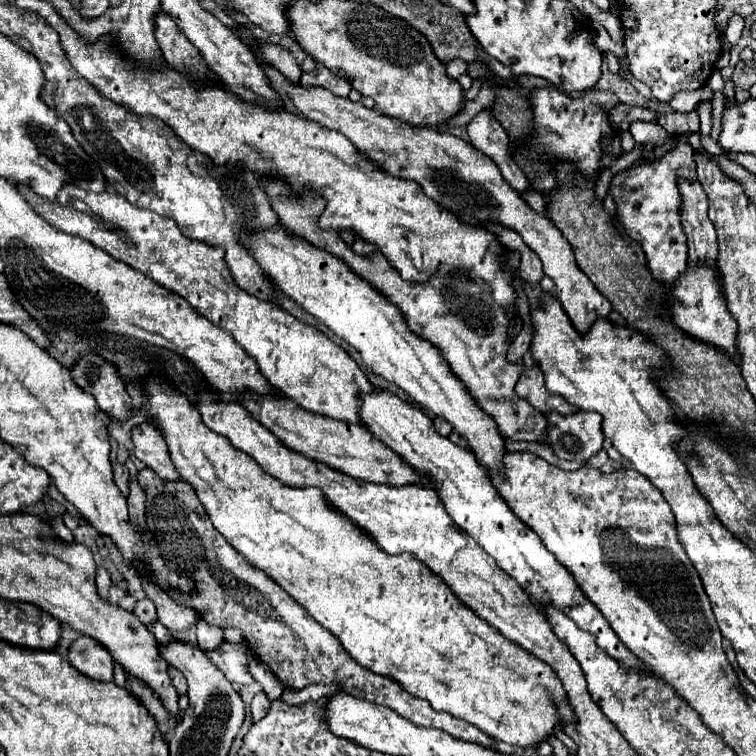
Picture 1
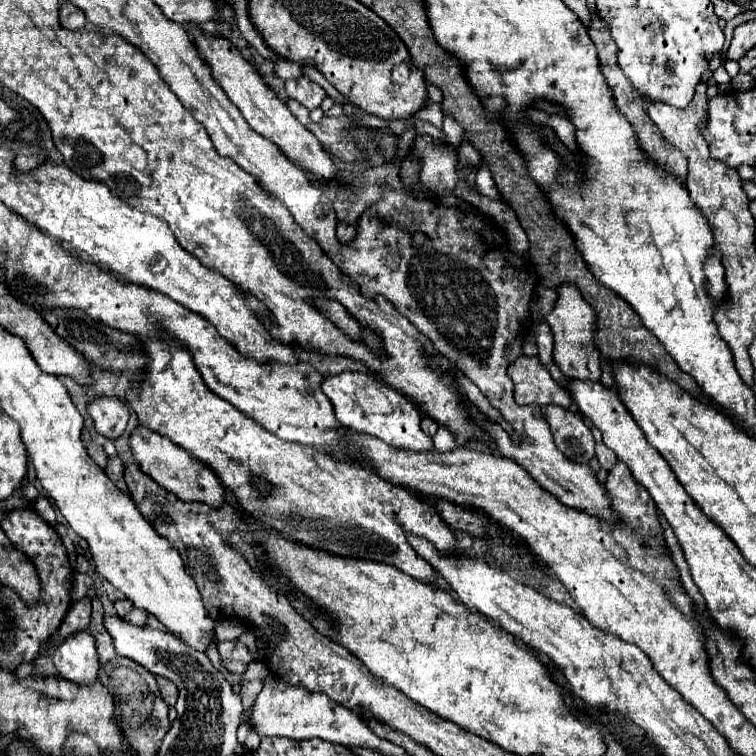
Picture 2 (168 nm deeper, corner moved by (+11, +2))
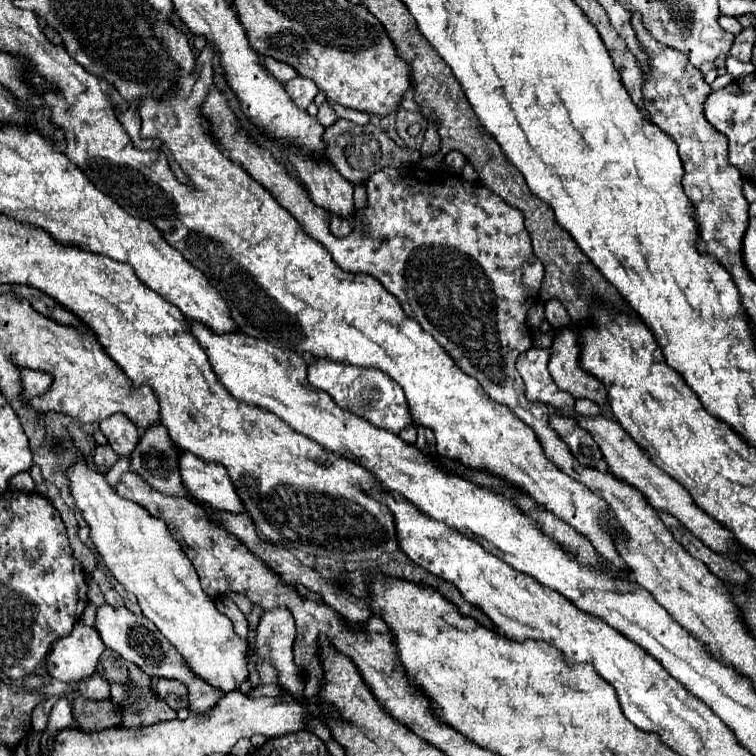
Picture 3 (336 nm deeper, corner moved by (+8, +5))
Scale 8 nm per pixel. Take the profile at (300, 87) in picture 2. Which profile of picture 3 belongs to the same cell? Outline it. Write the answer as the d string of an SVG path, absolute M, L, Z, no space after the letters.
M298 76L294 80L288 80L284 84L284 88L290 94L290 98L296 102L296 106L300 106L304 110L308 108L308 104L312 104L314 96L318 94L316 84L312 80L308 80L308 78L302 78L302 76Z

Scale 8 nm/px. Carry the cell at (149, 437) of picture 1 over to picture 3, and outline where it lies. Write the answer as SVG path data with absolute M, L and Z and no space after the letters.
M182 450L180 470L184 486L188 486L188 492L196 500L210 504L216 510L244 512L244 504L236 494L236 488L222 464L200 460L192 452Z

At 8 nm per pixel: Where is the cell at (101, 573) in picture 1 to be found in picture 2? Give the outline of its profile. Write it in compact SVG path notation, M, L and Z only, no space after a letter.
M83 597L83 599L79 599L77 603L73 603L73 607L69 609L69 613L67 613L65 621L61 623L59 631L51 637L53 645L61 643L61 641L63 641L67 635L71 635L73 631L85 629L85 627L89 625L89 617L91 617L91 599L89 599L89 597Z

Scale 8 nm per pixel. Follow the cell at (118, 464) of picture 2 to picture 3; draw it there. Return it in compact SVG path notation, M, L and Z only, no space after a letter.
M104 444L104 446L96 446L96 450L94 450L94 460L96 460L98 466L110 468L110 466L114 466L114 464L118 462L118 454L112 450L112 446Z

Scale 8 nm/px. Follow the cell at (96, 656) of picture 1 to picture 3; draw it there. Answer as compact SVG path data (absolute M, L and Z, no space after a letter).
M80 620L68 638L52 644L46 660L46 672L60 682L78 682L90 678L102 652L104 644L100 642L94 626L88 626Z

